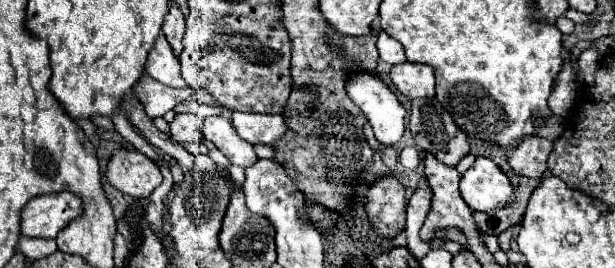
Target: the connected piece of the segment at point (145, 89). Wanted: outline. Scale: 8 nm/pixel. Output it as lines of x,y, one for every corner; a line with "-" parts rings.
143,75
143,79
139,79
139,83
135,83
133,87
133,95
141,101
141,105
145,107
145,113
149,117
163,117
167,111
171,111
177,103
189,99
189,97
197,97
203,103
209,105
219,105
209,93
203,91
193,91
191,87
185,89
171,89
155,79
151,79
149,75

